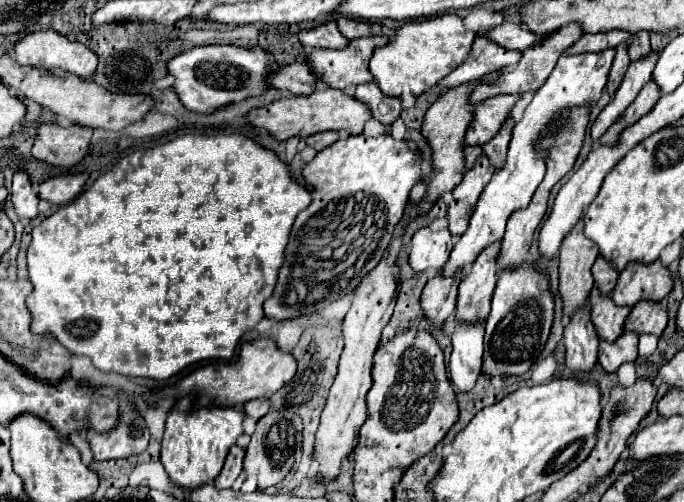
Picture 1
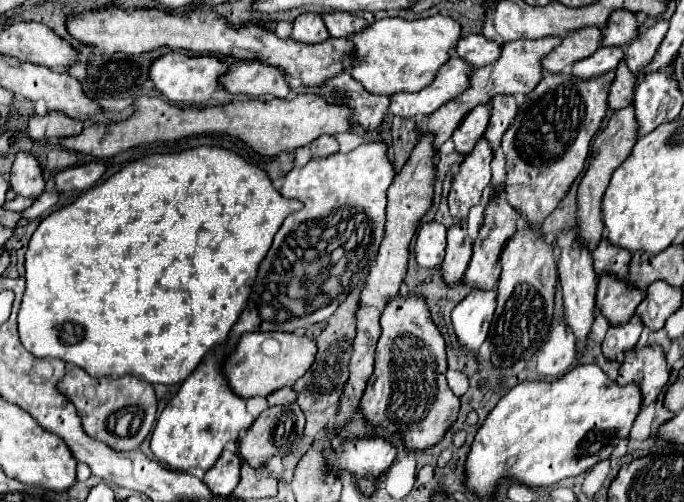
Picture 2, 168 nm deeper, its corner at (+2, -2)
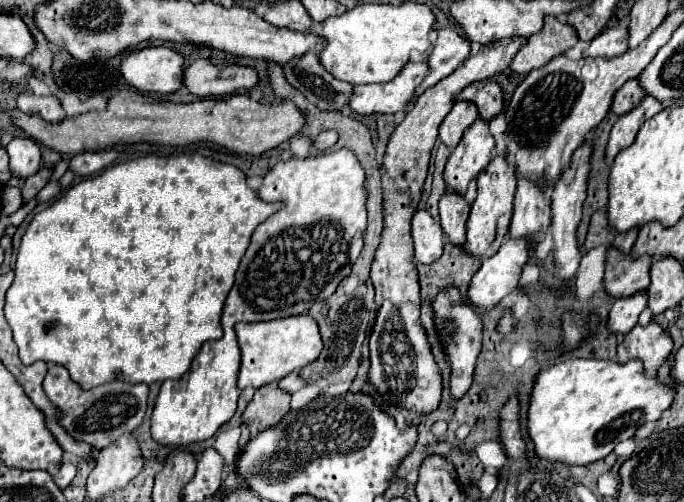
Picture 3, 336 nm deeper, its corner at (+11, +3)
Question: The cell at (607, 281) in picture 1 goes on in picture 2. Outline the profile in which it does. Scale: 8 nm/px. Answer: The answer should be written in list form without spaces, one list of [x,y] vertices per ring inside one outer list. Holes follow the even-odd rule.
[[[602,238],[598,248],[592,252],[592,258],[594,258],[594,270],[598,276],[610,274],[620,280],[628,276],[628,262],[632,254],[628,250],[612,246],[606,238]]]

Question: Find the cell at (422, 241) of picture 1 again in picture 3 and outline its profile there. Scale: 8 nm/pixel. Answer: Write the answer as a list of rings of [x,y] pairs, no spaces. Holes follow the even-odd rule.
[[[421,209],[413,217],[413,243],[415,243],[415,261],[433,263],[443,253],[443,231],[439,221],[431,217],[429,211]]]

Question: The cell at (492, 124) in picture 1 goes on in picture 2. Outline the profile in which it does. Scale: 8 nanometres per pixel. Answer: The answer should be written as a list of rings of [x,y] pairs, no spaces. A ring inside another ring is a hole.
[[[482,104],[482,106],[476,106],[474,110],[470,110],[468,116],[462,120],[462,124],[452,134],[456,152],[460,152],[460,154],[472,152],[476,142],[484,136],[488,120],[490,120],[490,104]]]

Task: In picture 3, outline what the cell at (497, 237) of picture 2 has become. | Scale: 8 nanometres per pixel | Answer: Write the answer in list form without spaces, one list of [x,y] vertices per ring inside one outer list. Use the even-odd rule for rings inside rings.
[[[499,153],[491,159],[491,163],[479,173],[477,181],[477,199],[473,203],[469,221],[467,221],[467,241],[465,249],[475,257],[491,257],[497,253],[501,241],[505,239],[513,215],[513,195],[515,195],[515,165],[507,159],[505,153]]]

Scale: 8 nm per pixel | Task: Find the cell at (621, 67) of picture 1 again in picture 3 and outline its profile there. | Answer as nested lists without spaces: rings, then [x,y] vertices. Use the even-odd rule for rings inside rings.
[[[631,79],[631,81],[627,81],[627,83],[615,93],[611,111],[613,111],[615,115],[625,115],[625,113],[633,111],[633,109],[639,105],[641,97],[645,97],[645,91],[639,87],[637,79]]]

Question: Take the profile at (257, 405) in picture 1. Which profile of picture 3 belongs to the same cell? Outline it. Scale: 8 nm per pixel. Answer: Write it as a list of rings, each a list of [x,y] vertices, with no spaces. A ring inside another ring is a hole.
[[[289,373],[287,377],[283,377],[281,381],[279,381],[279,387],[281,389],[285,389],[285,391],[289,391],[289,393],[295,393],[295,391],[299,391],[301,387],[305,387],[307,383],[305,383],[305,379],[299,375],[299,373]]]

